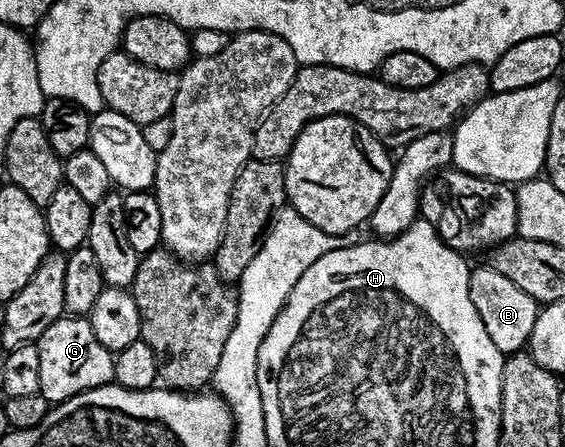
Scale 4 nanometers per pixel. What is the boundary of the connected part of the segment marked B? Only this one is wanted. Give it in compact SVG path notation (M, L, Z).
M490 265L473 266L468 273L470 285L470 301L474 301L474 309L478 309L478 317L482 317L482 325L486 325L486 333L490 333L490 341L498 345L498 349L506 357L523 352L528 346L528 338L534 329L534 321L538 304L531 299L510 277L502 277L498 269Z

